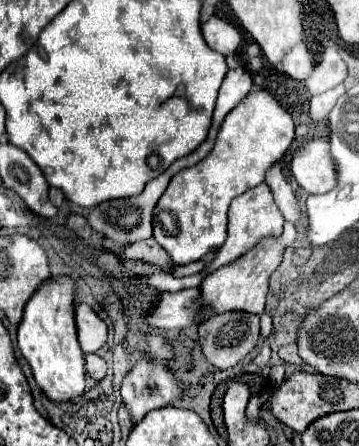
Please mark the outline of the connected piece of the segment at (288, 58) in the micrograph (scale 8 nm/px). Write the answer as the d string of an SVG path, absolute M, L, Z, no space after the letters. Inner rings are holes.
M289 50L283 58L283 70L295 80L305 80L311 68L313 68L313 62L307 50Z

